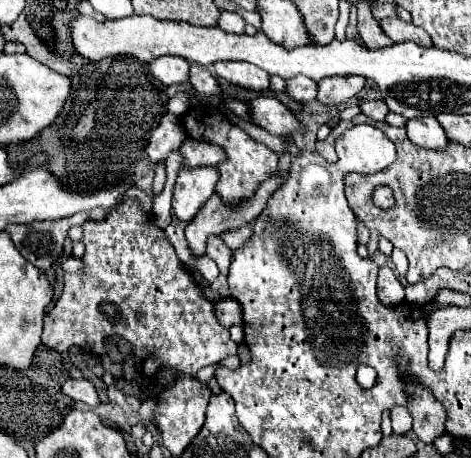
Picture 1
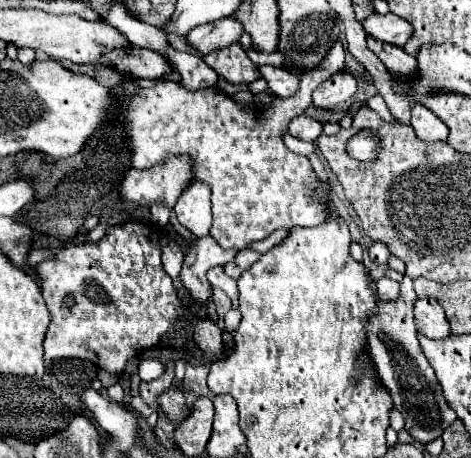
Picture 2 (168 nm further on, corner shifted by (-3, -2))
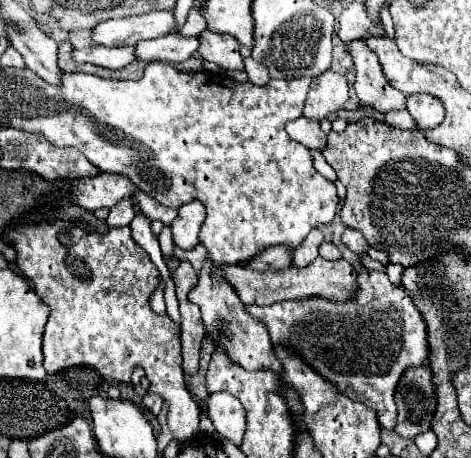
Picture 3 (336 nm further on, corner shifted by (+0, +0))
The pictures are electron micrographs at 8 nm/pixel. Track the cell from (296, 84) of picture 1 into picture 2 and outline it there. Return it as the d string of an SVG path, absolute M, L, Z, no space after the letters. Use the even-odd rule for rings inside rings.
M262 65L258 67L262 69L262 77L268 81L268 89L286 99L286 97L294 97L294 93L298 93L300 89L300 79L296 73L288 71L288 69L278 69L278 67L272 67L272 65Z

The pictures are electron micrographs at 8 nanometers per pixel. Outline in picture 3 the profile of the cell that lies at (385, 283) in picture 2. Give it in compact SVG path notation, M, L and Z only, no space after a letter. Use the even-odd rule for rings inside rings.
M365 271L365 273L357 273L357 295L349 301L333 301L333 299L325 299L325 297L309 297L309 299L295 299L295 301L281 301L281 303L273 303L273 305L267 305L267 307L261 307L261 305L247 305L247 311L251 311L251 315L255 315L257 319L263 319L263 323L267 325L269 329L269 335L271 335L271 341L275 347L287 347L291 351L295 351L297 355L301 355L301 359L305 363L311 365L311 369L315 369L323 379L327 379L329 383L333 383L339 393L343 393L345 397L353 399L353 401L359 401L359 403L365 403L367 407L371 407L375 413L377 413L377 421L383 429L395 429L397 425L397 407L395 407L395 387L401 379L401 375L409 369L409 367L419 367L427 361L427 329L423 325L423 319L417 311L417 307L411 303L411 299L407 299L403 287L399 285L393 285L387 275L383 271Z

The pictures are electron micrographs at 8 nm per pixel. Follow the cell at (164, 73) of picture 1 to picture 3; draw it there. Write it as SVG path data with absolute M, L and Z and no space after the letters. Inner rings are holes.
M87 47L73 49L71 59L75 63L93 63L107 69L121 69L123 65L135 61L131 47Z

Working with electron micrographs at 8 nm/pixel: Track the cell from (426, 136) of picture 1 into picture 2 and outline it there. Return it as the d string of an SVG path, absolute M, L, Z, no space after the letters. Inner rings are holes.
M424 105L412 107L412 127L414 127L420 141L434 143L434 141L446 141L448 139L446 125Z

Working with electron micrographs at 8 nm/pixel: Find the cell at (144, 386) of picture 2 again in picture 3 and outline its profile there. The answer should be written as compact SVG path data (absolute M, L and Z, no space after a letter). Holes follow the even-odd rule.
M159 277L159 283L151 295L151 307L157 313L165 313L165 299L163 299L163 289L165 289L165 281Z

